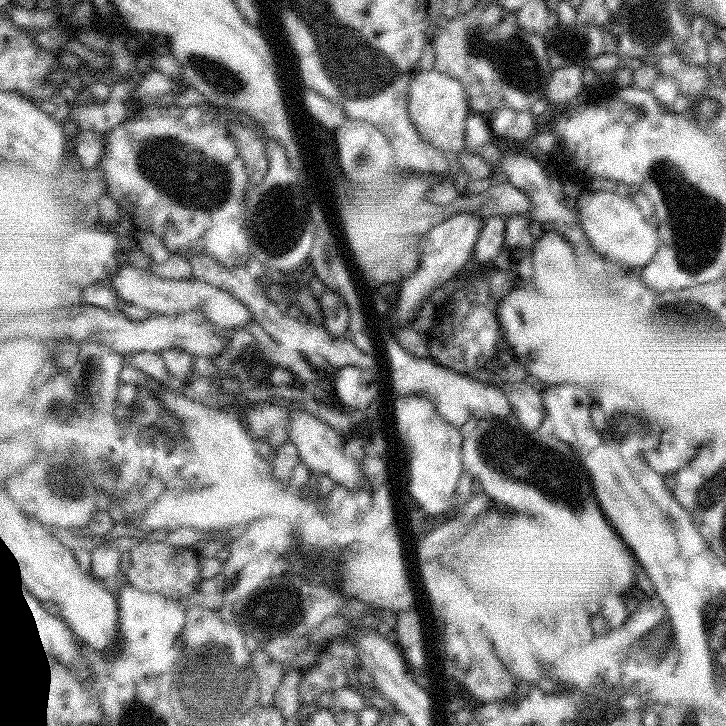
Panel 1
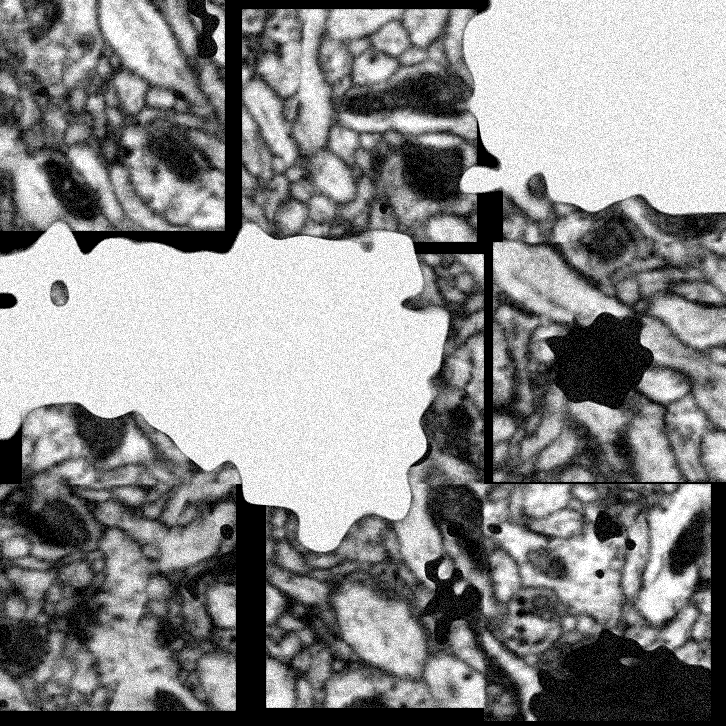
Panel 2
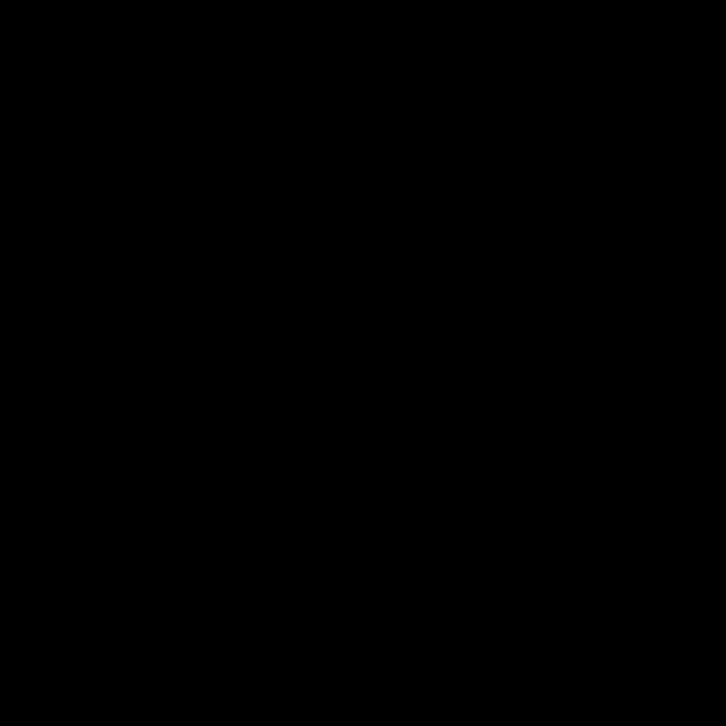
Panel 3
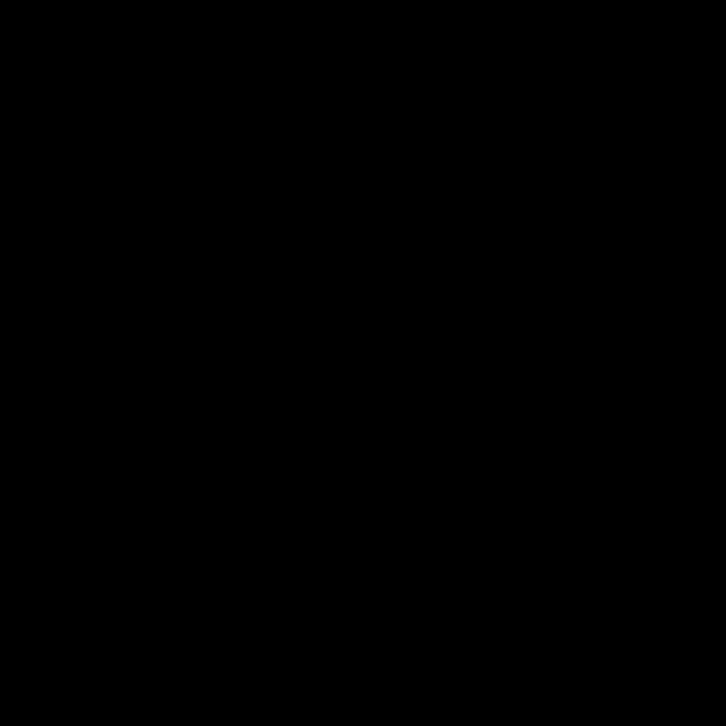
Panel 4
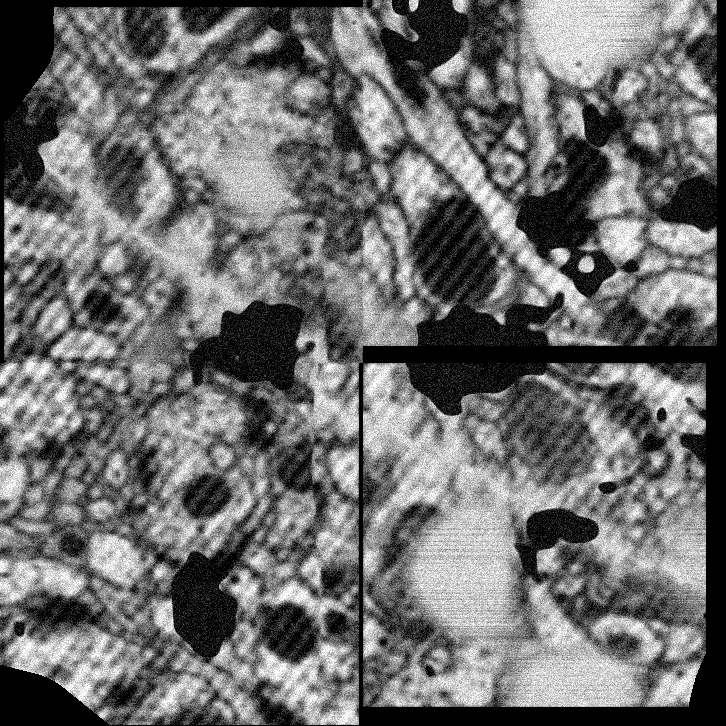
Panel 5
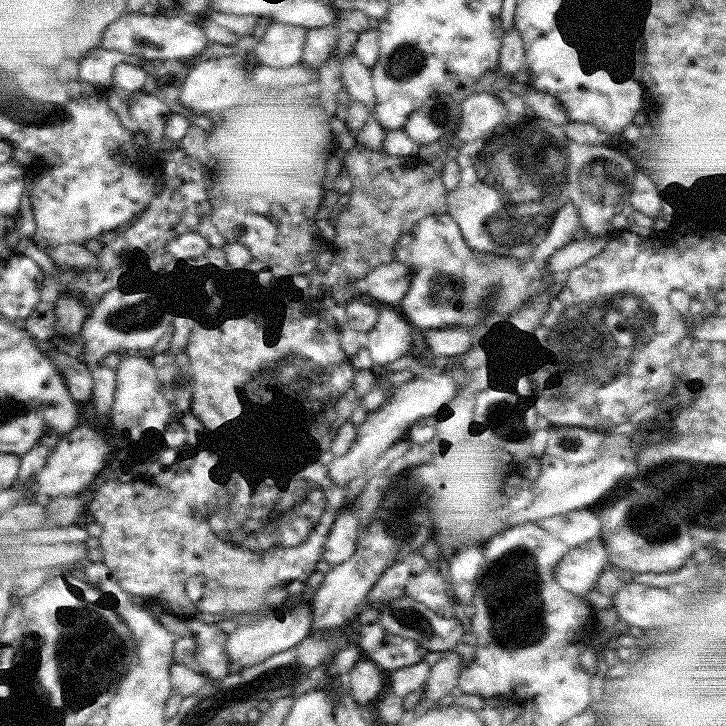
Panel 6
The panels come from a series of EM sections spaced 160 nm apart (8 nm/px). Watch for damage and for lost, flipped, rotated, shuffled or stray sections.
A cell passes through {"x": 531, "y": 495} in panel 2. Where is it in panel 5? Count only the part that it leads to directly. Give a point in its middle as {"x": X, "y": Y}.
{"x": 192, "y": 239}

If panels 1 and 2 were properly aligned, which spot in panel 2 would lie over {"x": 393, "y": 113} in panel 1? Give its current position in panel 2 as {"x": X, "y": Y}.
{"x": 143, "y": 454}

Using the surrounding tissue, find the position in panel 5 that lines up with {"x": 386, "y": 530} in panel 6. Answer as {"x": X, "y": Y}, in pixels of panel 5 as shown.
{"x": 440, "y": 221}

